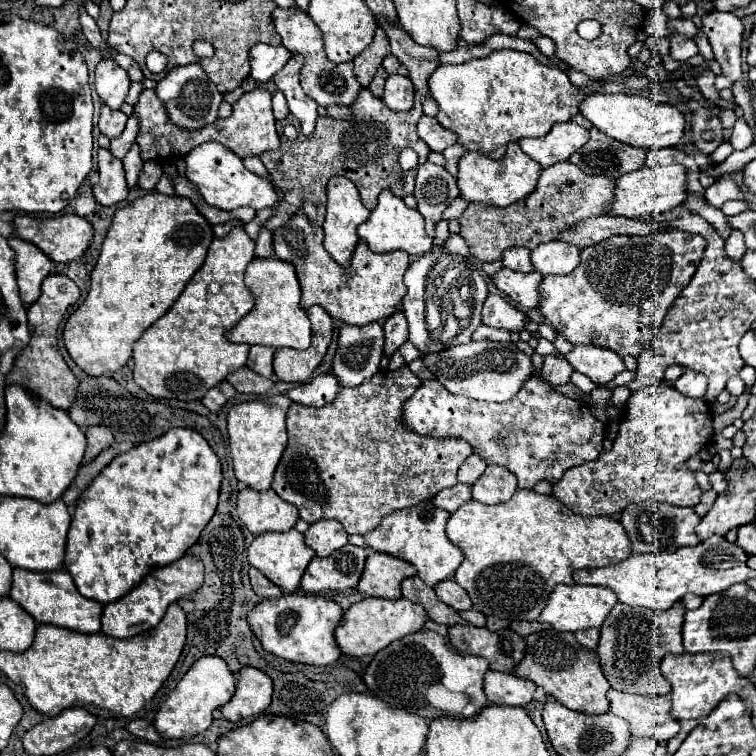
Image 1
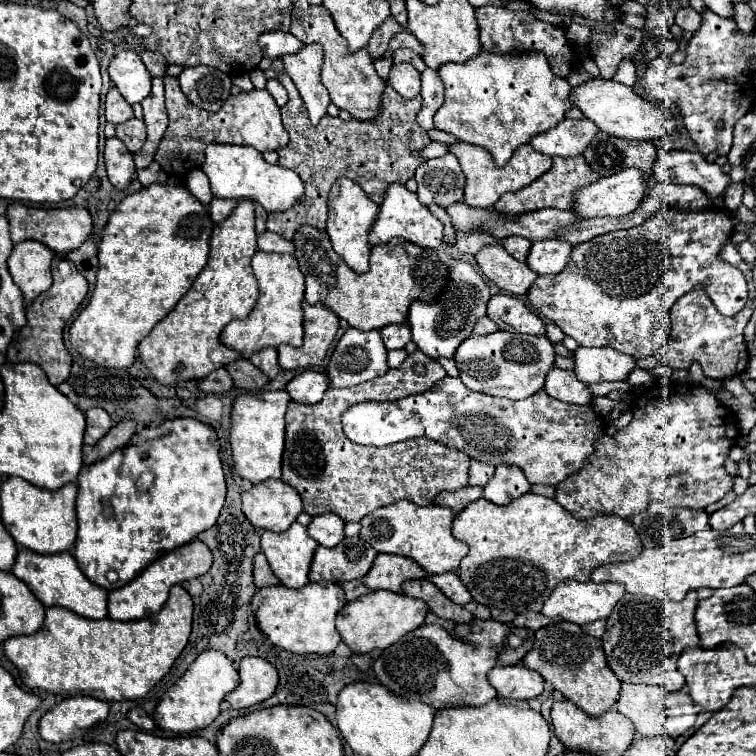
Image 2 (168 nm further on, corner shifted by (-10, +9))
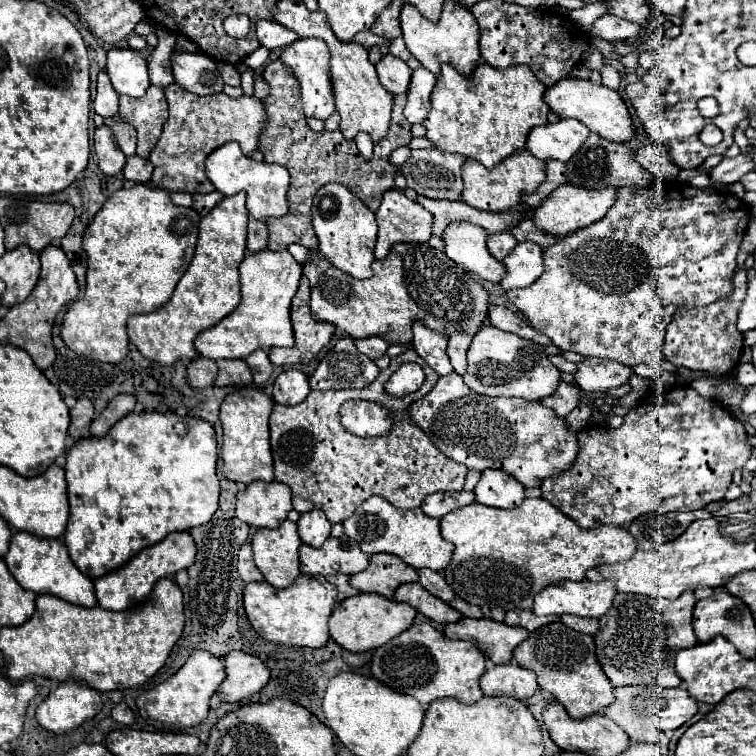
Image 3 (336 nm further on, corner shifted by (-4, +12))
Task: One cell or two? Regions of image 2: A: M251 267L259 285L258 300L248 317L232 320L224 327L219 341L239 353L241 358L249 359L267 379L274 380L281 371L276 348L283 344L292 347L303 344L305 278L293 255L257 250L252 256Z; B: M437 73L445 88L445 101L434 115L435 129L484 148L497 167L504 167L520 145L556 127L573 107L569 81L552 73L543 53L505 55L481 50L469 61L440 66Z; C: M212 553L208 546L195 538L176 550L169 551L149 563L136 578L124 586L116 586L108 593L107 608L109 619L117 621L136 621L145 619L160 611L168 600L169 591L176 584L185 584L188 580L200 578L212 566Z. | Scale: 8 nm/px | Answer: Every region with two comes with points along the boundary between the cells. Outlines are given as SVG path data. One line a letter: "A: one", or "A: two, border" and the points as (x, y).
A: two, border (275, 348), (272, 346), (262, 348), (253, 353), (249, 358)
B: one
C: one

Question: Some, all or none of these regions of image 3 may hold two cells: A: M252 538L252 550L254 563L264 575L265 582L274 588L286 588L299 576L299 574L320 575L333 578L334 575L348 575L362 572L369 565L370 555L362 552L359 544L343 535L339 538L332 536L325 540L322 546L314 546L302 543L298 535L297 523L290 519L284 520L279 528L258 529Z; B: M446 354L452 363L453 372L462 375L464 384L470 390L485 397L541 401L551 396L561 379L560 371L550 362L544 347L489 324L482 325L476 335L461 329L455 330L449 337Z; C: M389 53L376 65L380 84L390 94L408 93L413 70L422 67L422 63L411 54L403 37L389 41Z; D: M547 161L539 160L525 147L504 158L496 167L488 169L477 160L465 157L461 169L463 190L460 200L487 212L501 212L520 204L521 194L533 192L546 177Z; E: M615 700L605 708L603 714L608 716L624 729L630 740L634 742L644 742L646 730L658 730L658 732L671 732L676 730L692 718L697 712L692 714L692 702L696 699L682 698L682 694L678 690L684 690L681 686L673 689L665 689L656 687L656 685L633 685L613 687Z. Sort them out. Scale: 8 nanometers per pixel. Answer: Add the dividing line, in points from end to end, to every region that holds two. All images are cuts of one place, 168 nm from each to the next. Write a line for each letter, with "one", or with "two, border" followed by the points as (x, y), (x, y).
A: two, border (302, 543), (298, 550), (299, 569), (301, 572)
B: two, border (474, 334), (466, 350), (466, 367), (462, 375)
C: two, border (389, 54), (399, 57), (412, 71)
D: one
E: one

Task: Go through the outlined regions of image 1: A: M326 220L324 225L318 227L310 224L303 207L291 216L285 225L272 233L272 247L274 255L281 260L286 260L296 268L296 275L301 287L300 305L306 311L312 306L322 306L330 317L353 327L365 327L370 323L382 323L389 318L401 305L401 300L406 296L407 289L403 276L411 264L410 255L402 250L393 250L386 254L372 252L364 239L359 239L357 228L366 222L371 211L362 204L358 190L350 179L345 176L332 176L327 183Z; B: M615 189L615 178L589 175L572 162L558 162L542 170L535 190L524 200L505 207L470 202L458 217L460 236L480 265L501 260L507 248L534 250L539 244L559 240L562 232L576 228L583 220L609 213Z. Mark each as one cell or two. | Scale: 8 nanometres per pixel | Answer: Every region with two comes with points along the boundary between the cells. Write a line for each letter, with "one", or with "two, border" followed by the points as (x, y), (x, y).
A: two, border (322, 227), (323, 247), (341, 265), (346, 266), (348, 264), (351, 253), (359, 239)
B: one

